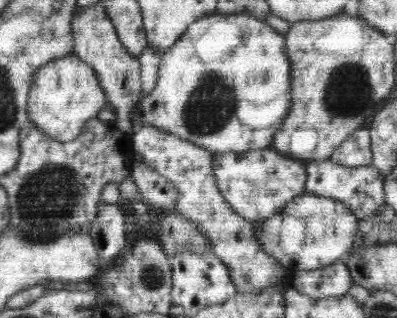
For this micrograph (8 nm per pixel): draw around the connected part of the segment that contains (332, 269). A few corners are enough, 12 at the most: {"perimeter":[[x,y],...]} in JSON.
{"perimeter":[[341,259],[295,270],[293,287],[314,300],[346,295],[353,284]]}

